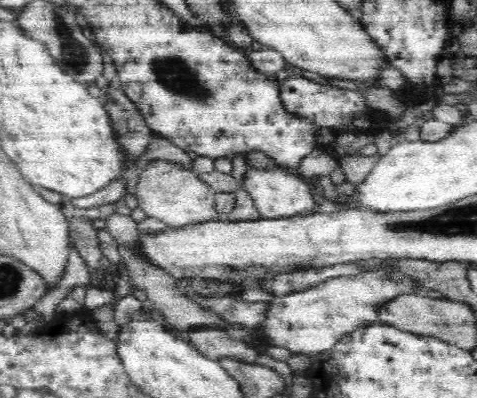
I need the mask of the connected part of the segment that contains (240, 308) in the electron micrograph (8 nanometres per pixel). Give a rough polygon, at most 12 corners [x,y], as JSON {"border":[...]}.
{"border":[[233,296],[198,301],[227,321],[254,329],[269,319],[273,301],[241,302]]}

